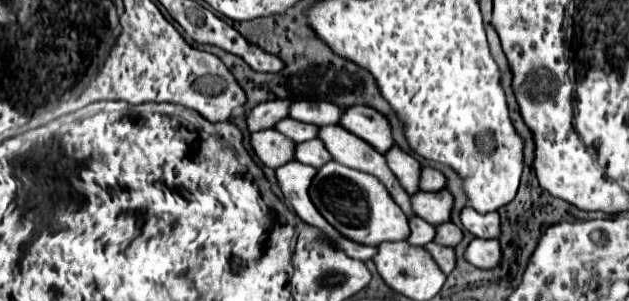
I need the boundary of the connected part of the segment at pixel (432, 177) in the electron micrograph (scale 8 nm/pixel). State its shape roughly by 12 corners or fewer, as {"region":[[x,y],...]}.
{"region":[[425,167],[421,191],[441,191],[447,177],[439,169]]}

